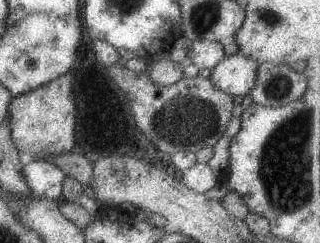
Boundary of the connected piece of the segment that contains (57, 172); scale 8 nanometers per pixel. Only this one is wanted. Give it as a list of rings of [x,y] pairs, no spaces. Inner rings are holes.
[[[26,159],[21,174],[32,196],[38,199],[60,200],[61,185],[66,176],[58,166],[42,159]]]

